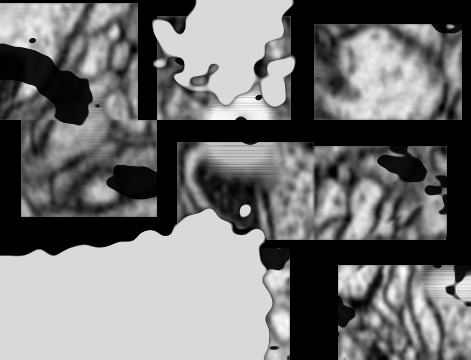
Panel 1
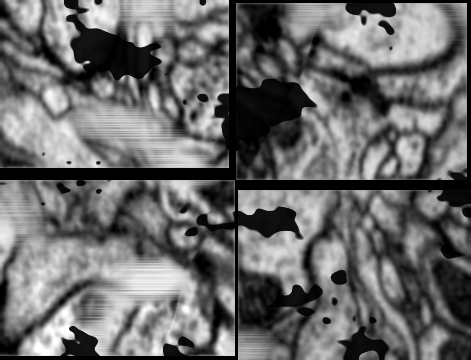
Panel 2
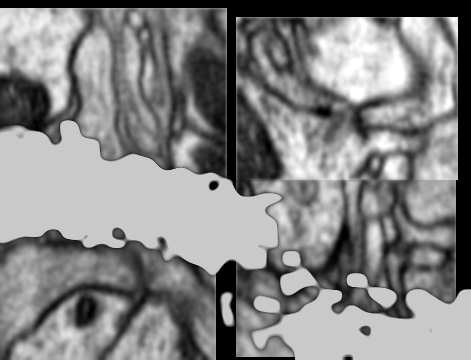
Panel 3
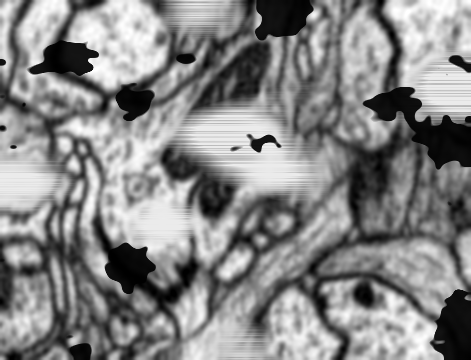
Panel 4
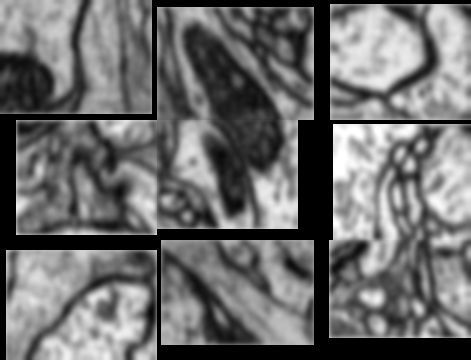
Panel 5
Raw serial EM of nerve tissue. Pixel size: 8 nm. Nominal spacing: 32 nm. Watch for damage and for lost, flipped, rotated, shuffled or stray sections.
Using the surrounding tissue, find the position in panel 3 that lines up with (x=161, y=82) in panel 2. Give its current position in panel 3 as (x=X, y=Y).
(x=391, y=282)

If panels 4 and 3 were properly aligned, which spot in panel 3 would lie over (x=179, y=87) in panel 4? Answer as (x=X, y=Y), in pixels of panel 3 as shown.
(x=283, y=96)

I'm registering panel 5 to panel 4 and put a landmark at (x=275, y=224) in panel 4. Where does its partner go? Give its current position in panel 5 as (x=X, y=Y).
(x=178, y=203)

